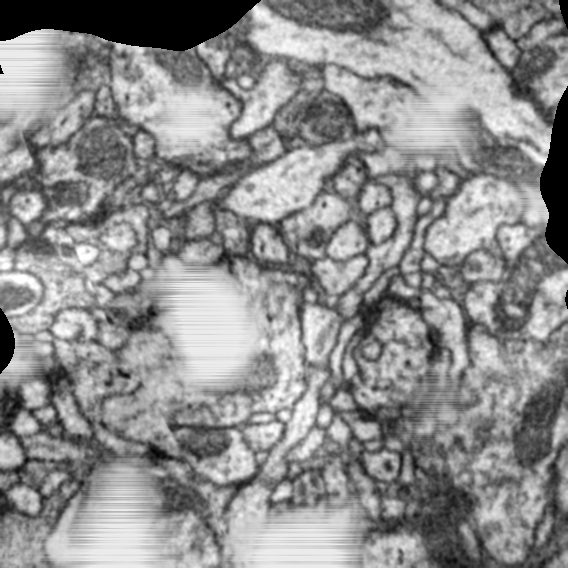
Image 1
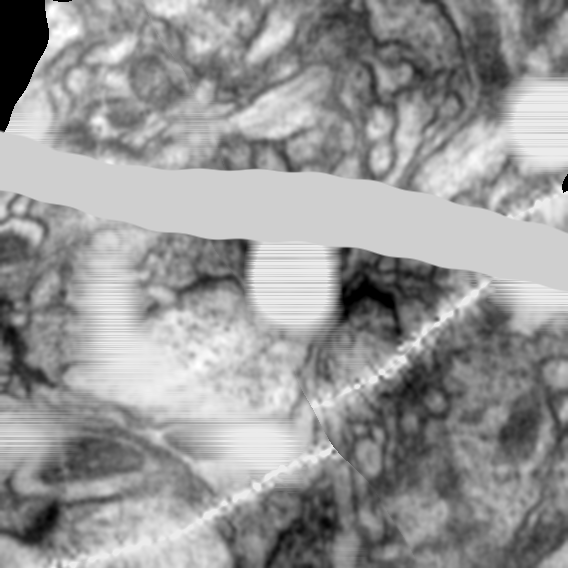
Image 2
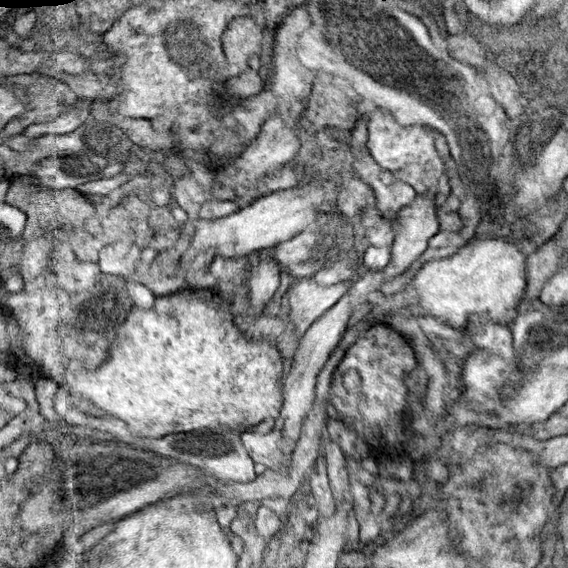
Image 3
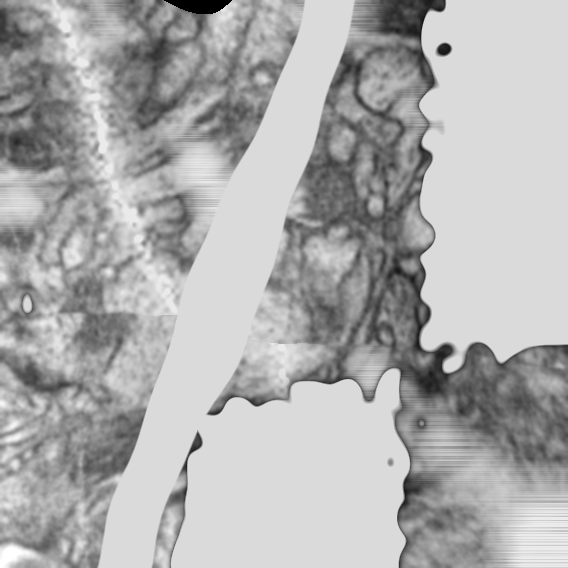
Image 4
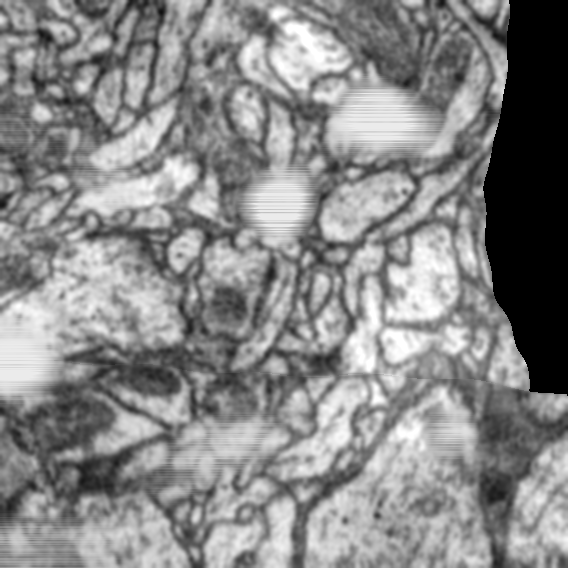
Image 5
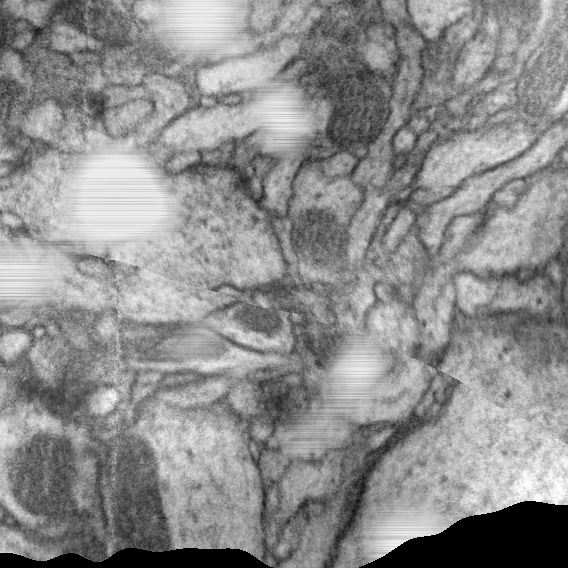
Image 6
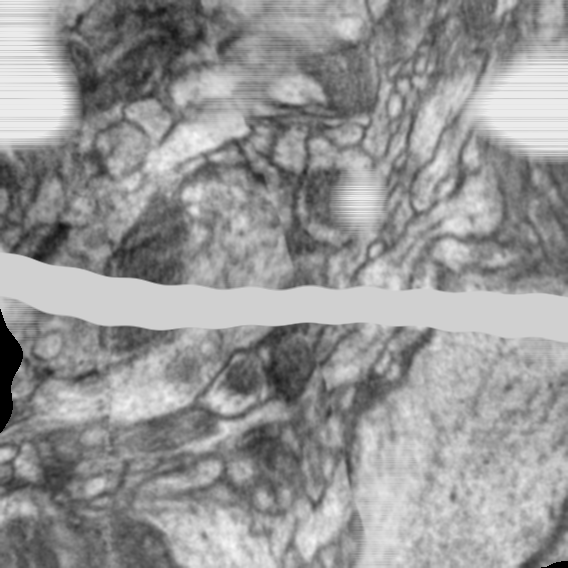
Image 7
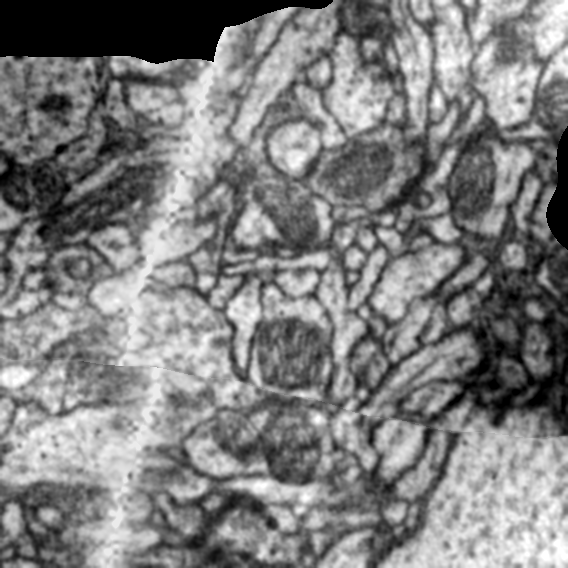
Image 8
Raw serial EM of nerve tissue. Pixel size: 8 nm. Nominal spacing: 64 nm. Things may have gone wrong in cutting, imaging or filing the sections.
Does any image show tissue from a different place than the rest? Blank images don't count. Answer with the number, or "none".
none

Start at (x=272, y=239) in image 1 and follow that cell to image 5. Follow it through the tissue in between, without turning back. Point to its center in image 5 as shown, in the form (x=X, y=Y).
(x=182, y=251)

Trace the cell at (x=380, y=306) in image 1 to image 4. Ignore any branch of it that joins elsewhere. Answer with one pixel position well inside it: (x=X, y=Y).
(x=403, y=319)

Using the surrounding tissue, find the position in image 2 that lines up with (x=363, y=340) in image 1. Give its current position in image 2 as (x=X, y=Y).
(x=340, y=324)

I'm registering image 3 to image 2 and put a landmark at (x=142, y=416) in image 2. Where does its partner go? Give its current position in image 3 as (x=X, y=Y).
(x=142, y=427)

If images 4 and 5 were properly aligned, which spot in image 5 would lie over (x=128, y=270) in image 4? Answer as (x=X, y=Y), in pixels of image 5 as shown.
(x=90, y=242)

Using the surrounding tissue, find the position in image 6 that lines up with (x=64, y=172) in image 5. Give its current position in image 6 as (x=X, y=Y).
(x=167, y=84)

